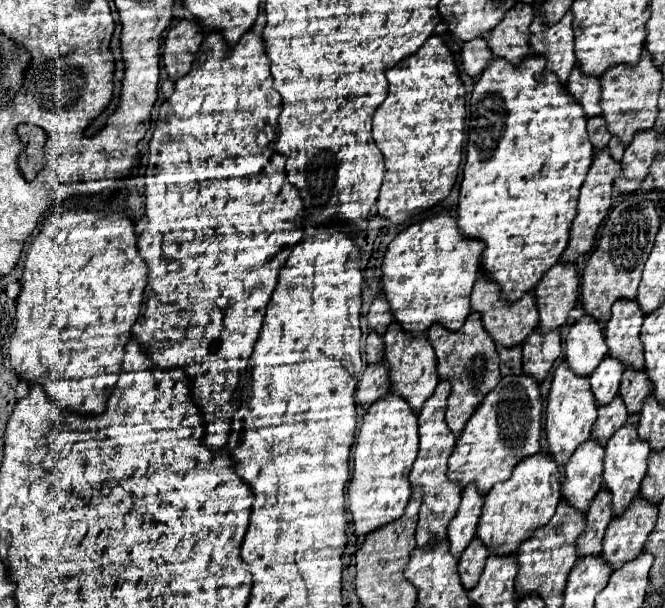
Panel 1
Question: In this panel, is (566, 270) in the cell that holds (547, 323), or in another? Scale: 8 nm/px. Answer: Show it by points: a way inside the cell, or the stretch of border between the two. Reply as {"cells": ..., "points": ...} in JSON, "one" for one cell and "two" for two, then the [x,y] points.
{"cells":"one","points":[[549,308],[566,299]]}

